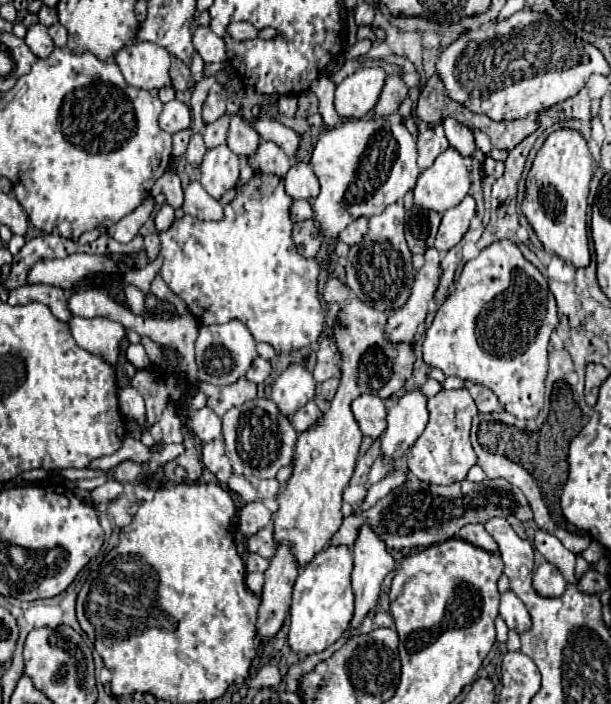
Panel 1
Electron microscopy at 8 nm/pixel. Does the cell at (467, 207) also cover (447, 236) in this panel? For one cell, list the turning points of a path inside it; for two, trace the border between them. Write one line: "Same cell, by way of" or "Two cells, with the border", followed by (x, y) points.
Same cell, by way of (456, 222)

